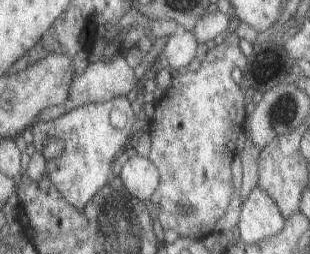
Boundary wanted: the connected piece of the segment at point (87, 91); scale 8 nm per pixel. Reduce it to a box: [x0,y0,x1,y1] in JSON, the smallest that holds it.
[39,53,143,121]

